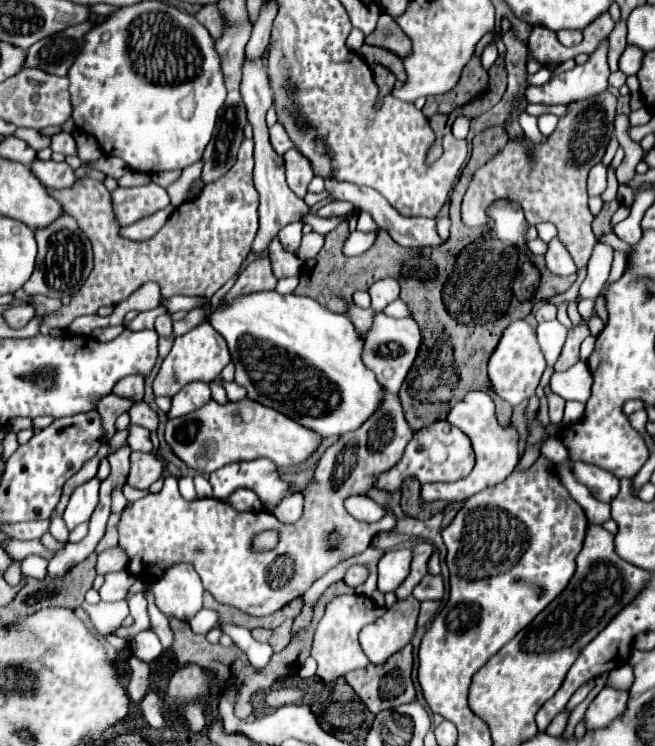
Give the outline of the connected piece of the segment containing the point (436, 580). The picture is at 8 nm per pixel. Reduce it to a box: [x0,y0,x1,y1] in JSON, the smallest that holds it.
[412,575,444,601]

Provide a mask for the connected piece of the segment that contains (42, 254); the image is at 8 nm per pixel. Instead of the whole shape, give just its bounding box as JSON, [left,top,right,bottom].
[22,215,92,299]

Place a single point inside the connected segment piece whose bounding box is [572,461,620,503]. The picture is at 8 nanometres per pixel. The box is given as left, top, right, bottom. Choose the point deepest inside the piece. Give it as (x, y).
(603, 485)

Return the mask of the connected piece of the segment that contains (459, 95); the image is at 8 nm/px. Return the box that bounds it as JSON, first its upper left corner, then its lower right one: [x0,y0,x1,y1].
[424,57,486,117]

